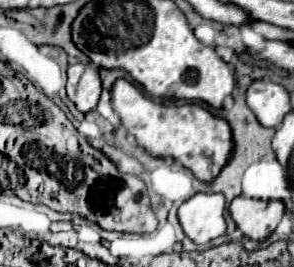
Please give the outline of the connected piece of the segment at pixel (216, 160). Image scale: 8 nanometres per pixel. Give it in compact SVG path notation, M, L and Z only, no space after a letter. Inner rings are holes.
M118 78L110 90L112 108L120 116L126 132L152 156L172 156L190 168L196 178L210 182L218 176L232 152L232 134L222 118L214 118L206 108L194 103L167 105L148 98L126 78Z

